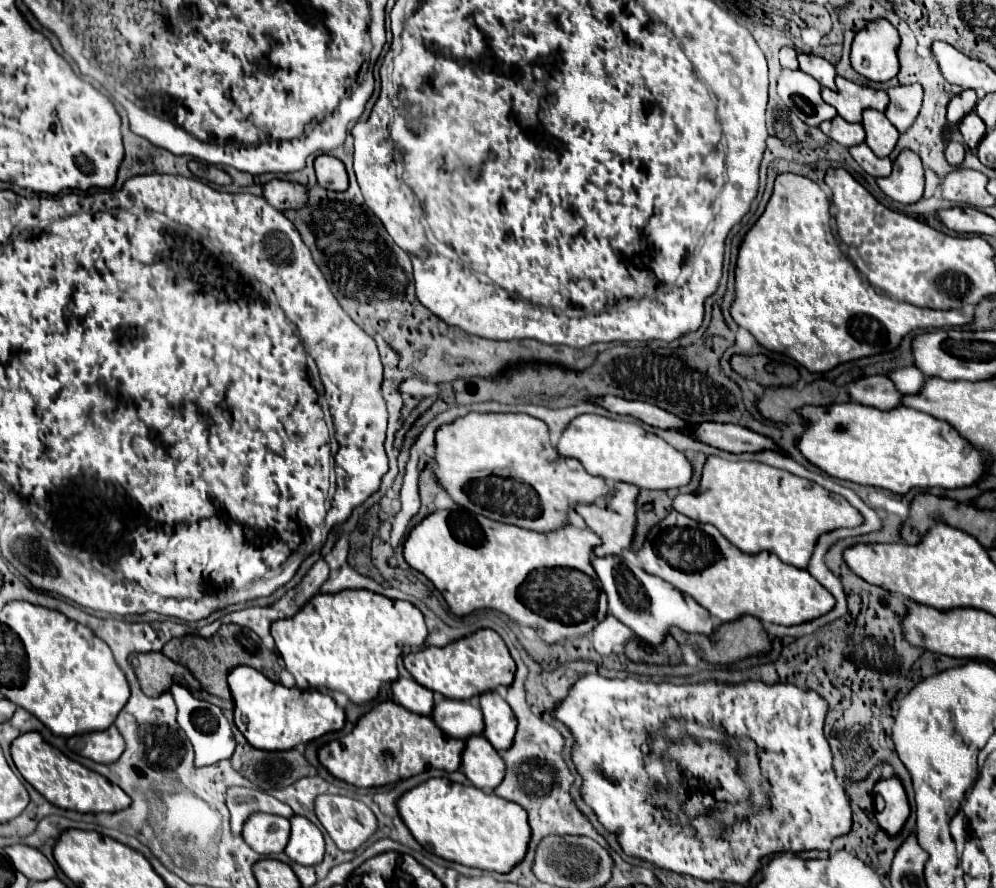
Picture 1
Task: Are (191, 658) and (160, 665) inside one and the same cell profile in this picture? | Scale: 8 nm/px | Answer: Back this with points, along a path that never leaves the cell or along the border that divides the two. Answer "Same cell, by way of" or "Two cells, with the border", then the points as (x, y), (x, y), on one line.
Two cells, with the border (162, 651), (162, 654), (170, 658), (170, 660), (186, 666), (208, 694), (232, 701)

